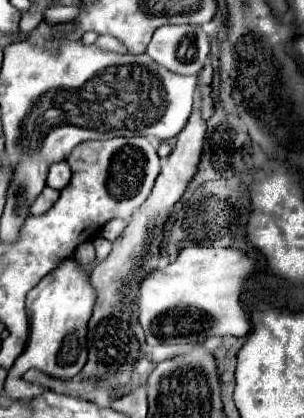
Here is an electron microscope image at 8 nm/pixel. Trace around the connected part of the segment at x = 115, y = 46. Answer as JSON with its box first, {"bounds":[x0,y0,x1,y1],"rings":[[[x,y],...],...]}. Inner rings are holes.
{"bounds":[96,34,126,54],"rings":[[[102,34],[102,36],[98,36],[96,44],[102,46],[104,50],[112,50],[112,52],[118,52],[118,54],[126,54],[126,46],[122,42],[118,42],[118,38],[114,38],[114,36]]]}

